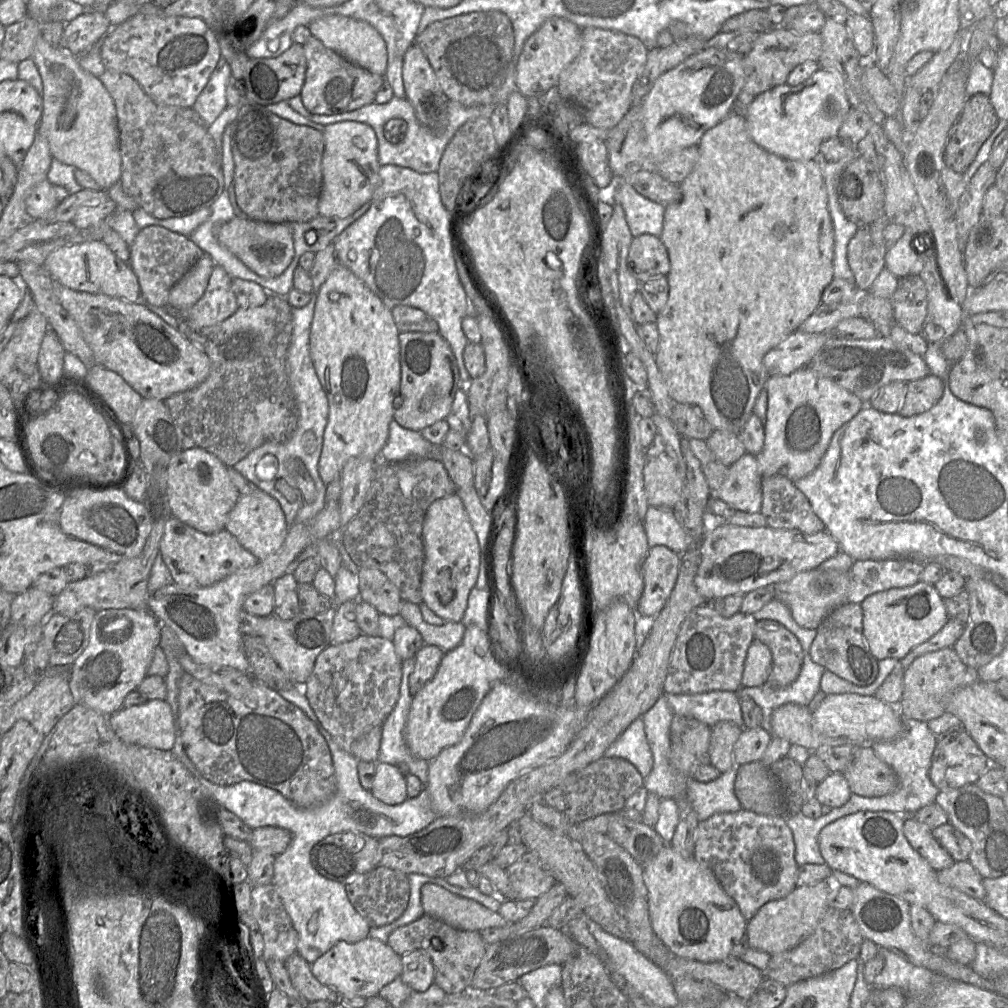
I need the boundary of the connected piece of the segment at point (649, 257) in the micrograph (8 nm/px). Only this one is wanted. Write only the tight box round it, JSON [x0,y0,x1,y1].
[627,234,670,283]

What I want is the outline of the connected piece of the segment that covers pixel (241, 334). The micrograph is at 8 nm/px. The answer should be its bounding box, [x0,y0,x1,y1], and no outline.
[164,294,298,467]

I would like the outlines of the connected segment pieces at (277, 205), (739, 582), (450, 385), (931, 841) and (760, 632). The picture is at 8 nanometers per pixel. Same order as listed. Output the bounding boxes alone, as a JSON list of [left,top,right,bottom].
[[231,103,324,223],[694,523,839,600],[393,332,466,432],[903,818,956,871],[754,620,804,688]]

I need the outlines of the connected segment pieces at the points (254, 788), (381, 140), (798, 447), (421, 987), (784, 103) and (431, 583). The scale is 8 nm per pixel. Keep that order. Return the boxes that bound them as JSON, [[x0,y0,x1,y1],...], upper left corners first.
[[160,626,502,964],[287,95,496,173],[756,368,865,482],[401,950,434,992],[745,68,850,160],[421,494,481,622]]

